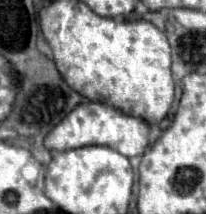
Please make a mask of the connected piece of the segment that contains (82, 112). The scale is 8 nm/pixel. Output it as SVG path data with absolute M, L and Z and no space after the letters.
M84 101L80 107L70 111L44 139L44 145L50 151L68 151L78 149L86 145L106 145L114 151L120 151L124 157L136 157L142 155L150 145L150 129L152 125L140 117L126 115L106 103L94 103Z

